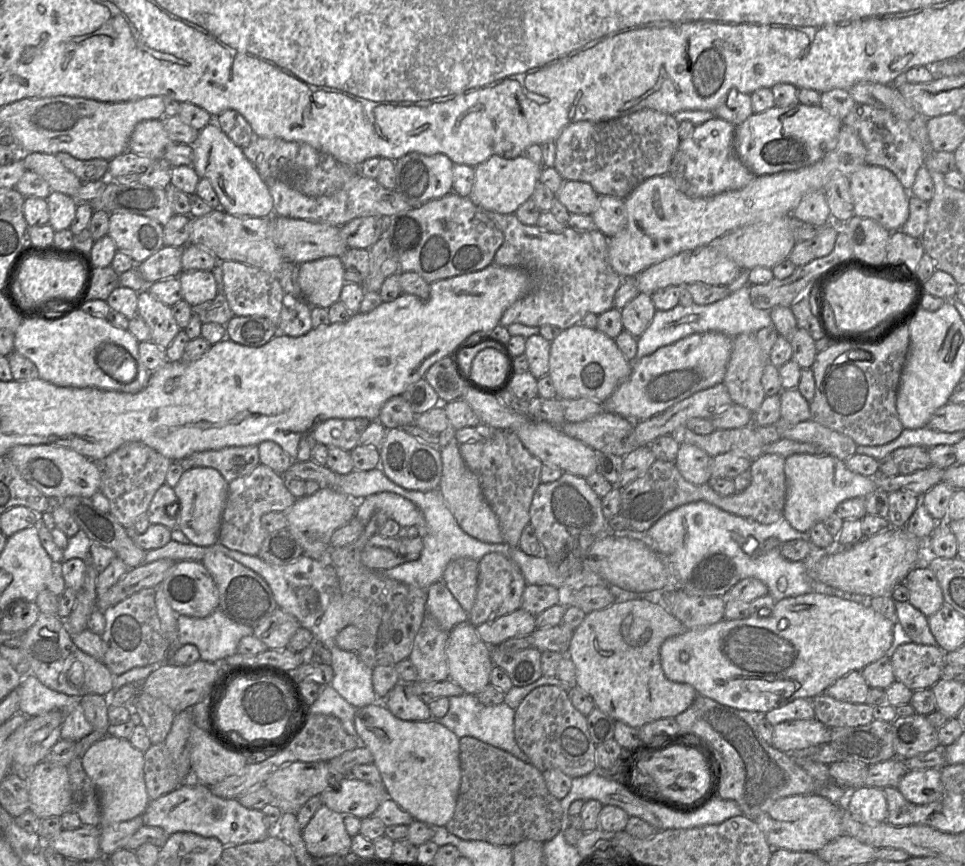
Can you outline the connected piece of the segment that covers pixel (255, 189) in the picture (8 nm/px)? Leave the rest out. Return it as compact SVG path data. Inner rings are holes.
M213 118L206 127L199 131L192 148L194 151L192 167L200 178L207 178L210 181L219 199L220 209L230 215L239 217L270 217L274 213L273 198L268 186L253 164L246 158L242 148L233 143L220 129L217 125L217 118Z

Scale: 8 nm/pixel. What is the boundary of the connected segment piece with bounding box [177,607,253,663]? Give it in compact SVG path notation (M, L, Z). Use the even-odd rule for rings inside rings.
M216 608L204 618L177 615L178 645L193 644L198 648L200 660L207 662L223 662L237 653L239 641L253 635L253 628L228 618L220 608Z

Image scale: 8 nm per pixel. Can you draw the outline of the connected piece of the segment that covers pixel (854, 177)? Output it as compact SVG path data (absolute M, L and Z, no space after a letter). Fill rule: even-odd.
M864 165L849 176L849 182L855 216L872 219L890 232L898 231L902 228L909 217L910 192L902 186L894 173L880 166Z

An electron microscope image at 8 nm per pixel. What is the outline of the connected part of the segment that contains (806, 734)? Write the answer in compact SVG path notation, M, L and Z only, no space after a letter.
M813 719L783 721L774 725L772 746L784 753L795 753L830 742L830 729Z

